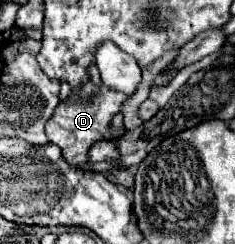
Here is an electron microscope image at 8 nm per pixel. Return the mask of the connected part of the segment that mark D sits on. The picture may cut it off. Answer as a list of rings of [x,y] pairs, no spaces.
[[[87,85],[79,93],[73,91],[67,101],[57,105],[53,117],[49,119],[49,123],[45,127],[45,133],[47,133],[49,141],[63,151],[63,159],[69,165],[75,167],[75,165],[87,163],[87,151],[95,141],[113,139],[113,137],[119,137],[119,135],[125,133],[125,131],[111,131],[109,129],[111,117],[115,113],[119,113],[119,107],[125,101],[127,101],[125,95],[121,95],[121,93],[117,93],[117,91],[109,89],[109,87],[97,87],[97,91],[93,95],[93,87]]]

